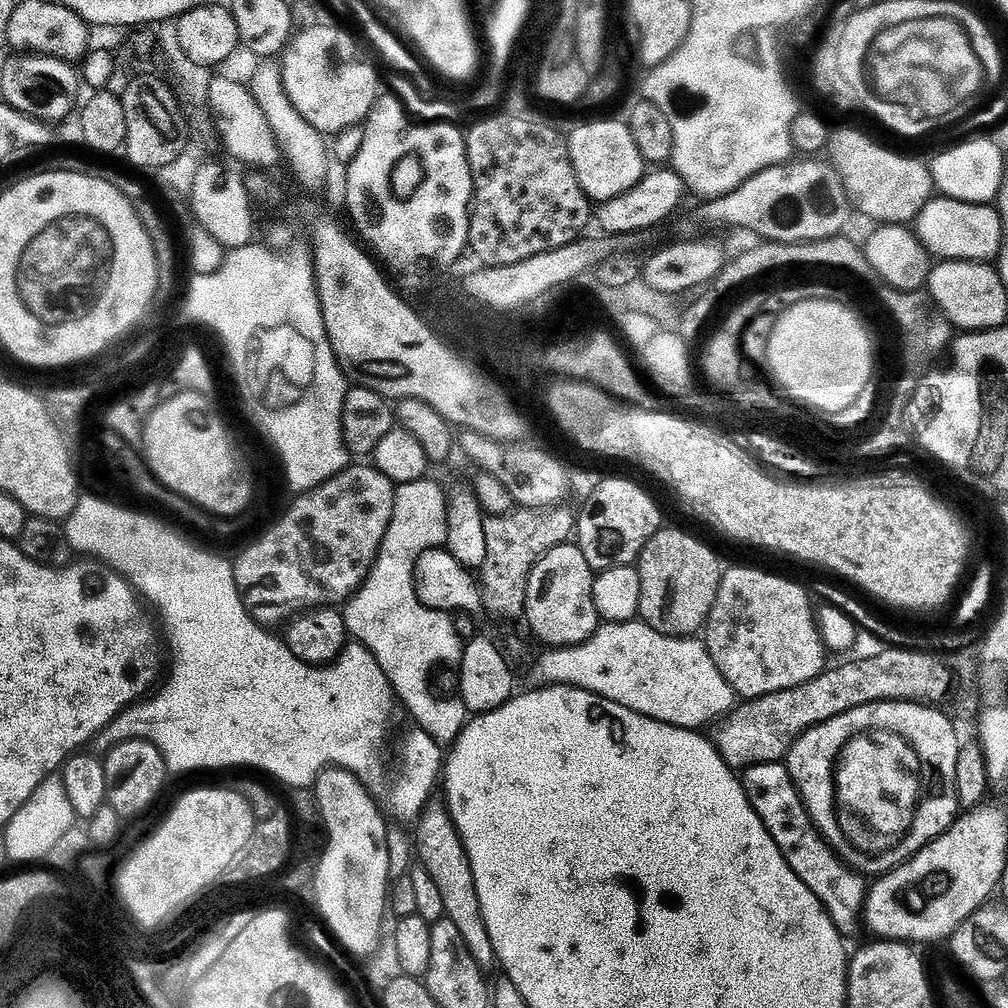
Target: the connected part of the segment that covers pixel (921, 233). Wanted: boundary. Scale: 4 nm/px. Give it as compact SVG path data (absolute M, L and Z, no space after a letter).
M947 198L929 200L914 221L914 232L928 252L941 261L995 261L1000 254L1000 244L1006 239L1005 225L1000 223L1000 214L995 207Z

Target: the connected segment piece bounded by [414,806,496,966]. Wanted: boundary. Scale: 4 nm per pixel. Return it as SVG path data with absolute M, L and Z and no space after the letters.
M425 807L418 820L420 829L416 832L416 838L414 836L415 847L417 849L420 847L419 863L432 875L434 886L438 886L442 894L445 917L452 920L454 926L458 926L458 930L462 930L462 938L466 938L466 946L470 954L474 954L474 958L481 966L488 966L488 963L496 960L496 951L490 934L486 930L486 922L472 873L472 864L468 860L468 853L464 850L464 841L460 839L456 823L452 821L447 807L432 807Z

